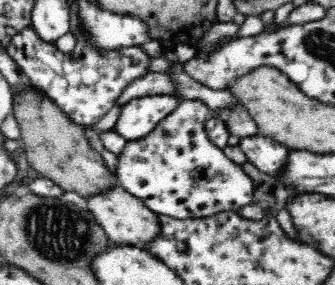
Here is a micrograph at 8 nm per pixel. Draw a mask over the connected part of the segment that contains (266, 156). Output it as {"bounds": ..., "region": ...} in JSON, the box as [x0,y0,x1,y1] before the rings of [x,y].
{"bounds":[238,134,289,178],"region":[[[261,134],[240,139],[238,146],[246,155],[247,162],[252,163],[259,171],[275,178],[278,178],[278,175],[285,169],[287,160],[289,159],[289,148]]]}

